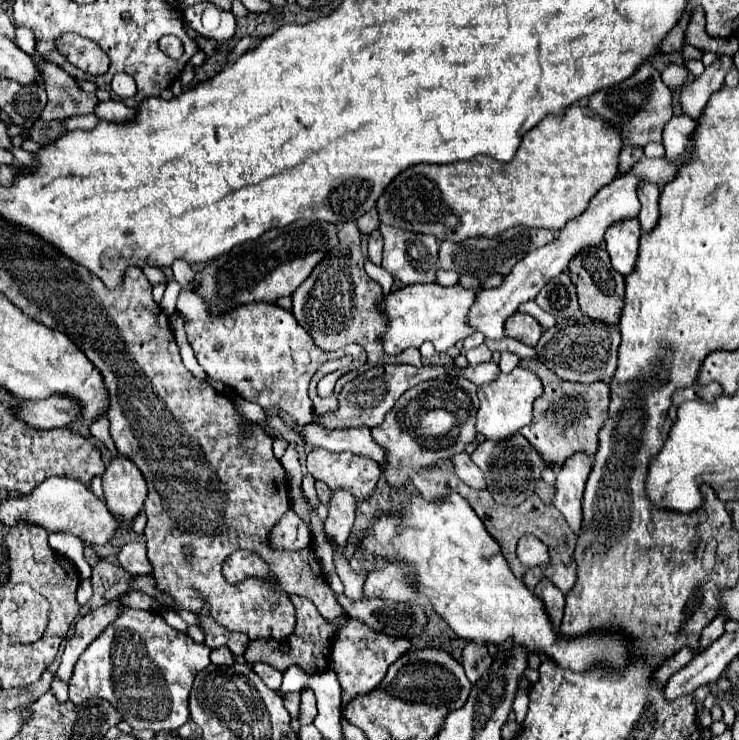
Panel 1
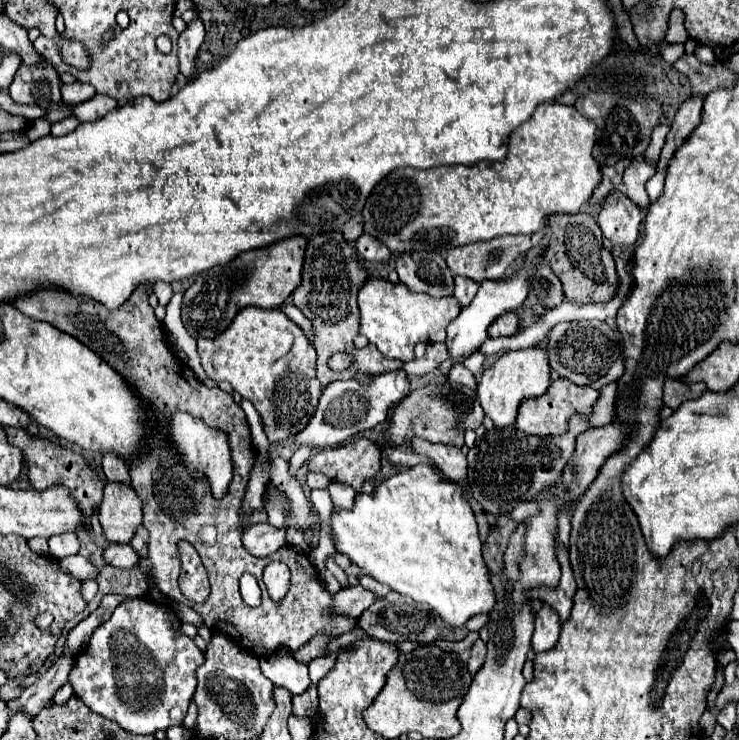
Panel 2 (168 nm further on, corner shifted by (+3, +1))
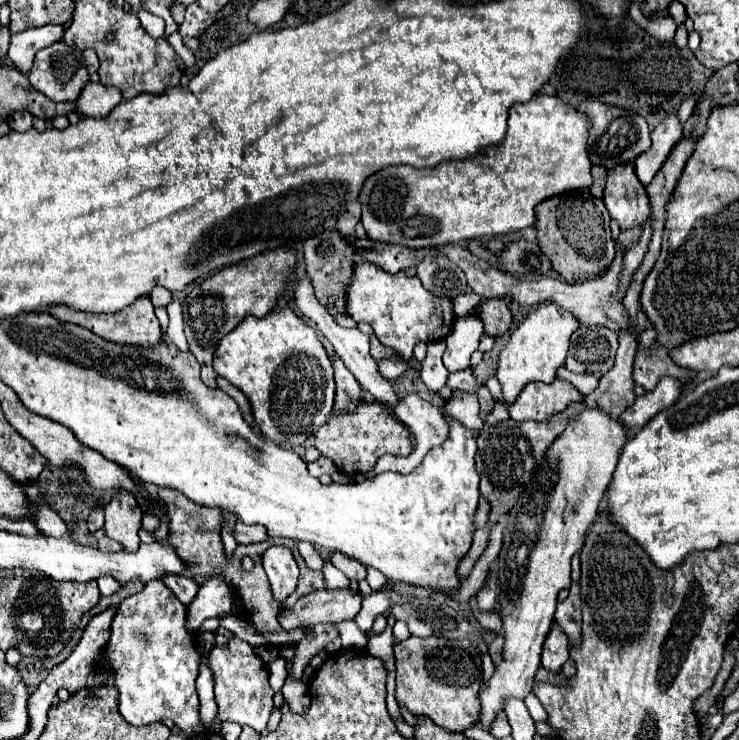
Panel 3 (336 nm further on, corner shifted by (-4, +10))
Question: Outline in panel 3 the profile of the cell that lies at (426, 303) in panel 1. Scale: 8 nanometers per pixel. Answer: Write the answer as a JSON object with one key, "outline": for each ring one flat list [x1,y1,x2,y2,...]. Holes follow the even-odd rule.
{"outline":[[360,262,354,268,354,278,348,284,348,314,356,320,356,322,368,322,376,334,376,338,384,344,394,348,404,360,412,358,412,350,416,346,416,342,434,342,434,340,444,340,448,336,448,332,452,330,454,324,454,304,448,298,440,298,440,296,432,296,422,282,416,276,406,276,404,272,384,272,382,268,378,268,376,264,370,262]]}

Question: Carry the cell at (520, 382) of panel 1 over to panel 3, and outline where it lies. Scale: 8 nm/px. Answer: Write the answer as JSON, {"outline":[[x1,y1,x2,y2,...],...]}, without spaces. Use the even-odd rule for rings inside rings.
{"outline":[[546,304,530,312,524,322,512,332,508,344,498,356,496,378,502,386,502,396,506,404,512,404,522,388,530,382,550,384,556,378,556,370,564,364,568,352,568,340,578,328,578,320,564,308,556,304]]}

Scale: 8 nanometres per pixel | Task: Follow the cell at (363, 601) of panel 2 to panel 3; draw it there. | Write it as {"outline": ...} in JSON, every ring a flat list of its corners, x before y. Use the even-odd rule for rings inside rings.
{"outline":[[350,588,318,590,296,602,294,608,284,608,278,614,282,628,292,630,298,626,316,626,320,622,352,620,362,608,362,594]]}

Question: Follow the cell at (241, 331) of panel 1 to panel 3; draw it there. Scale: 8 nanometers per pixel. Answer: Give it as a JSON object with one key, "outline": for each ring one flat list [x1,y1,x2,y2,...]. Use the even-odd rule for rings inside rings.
{"outline":[[290,308,272,310,260,320,248,316,236,332,220,340,212,364,248,396,258,428,276,444,304,444,332,412,334,376,328,354,316,330]]}

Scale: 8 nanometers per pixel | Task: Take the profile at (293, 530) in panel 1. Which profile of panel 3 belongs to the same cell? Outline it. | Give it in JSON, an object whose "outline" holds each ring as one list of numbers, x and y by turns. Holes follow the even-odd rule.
{"outline":[[238,522,234,530,234,538,238,544,256,544,256,542,268,540,268,532,264,532,264,528,260,528,258,524,248,526,248,524]]}

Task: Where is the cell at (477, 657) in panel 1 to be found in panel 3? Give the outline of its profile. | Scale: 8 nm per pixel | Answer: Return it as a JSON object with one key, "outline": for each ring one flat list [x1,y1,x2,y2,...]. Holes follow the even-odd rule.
{"outline":[[498,634,498,636,496,636,496,640,492,640,492,642,488,644,488,654,490,654,490,658,492,658,492,662,494,662,494,664,498,664,498,662,500,662,502,644,504,644,504,638,502,638,502,634]]}

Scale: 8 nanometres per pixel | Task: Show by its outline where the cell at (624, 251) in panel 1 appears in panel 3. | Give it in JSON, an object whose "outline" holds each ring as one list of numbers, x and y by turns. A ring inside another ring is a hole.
{"outline":[[632,162,616,166,608,172,604,204,610,218,618,220,622,230,642,226,650,216,650,200,646,188,636,180]]}

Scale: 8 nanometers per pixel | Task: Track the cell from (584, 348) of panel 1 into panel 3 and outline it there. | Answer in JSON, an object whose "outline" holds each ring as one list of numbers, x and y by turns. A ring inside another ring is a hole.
{"outline":[[584,326,572,334,566,356,566,368,576,374,602,376,614,366,618,334,604,326]]}

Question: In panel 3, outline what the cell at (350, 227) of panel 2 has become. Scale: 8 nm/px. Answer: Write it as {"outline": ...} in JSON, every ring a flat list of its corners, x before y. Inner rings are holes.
{"outline":[[354,202,354,204,350,204,348,206,348,210,340,216,340,220,338,220,338,224,336,224,336,228,342,232,342,236,352,236,354,234,354,228,356,228,356,224,360,222,360,204,358,202]]}

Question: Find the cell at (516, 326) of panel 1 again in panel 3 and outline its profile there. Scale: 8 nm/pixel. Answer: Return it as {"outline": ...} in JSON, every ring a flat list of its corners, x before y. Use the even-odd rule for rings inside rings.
{"outline":[[504,298,484,300,478,308,478,314,484,322,484,330,490,336,502,336,512,326,512,314]]}

